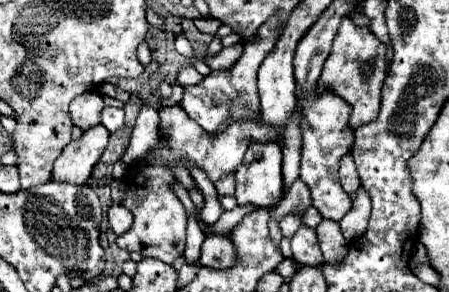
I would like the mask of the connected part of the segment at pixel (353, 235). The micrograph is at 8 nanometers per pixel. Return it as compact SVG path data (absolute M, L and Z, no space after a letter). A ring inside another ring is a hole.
M360 187L350 213L340 221L344 239L354 241L354 239L362 237L362 233L366 231L366 225L368 225L368 217L370 217L370 197L368 197L366 189Z

